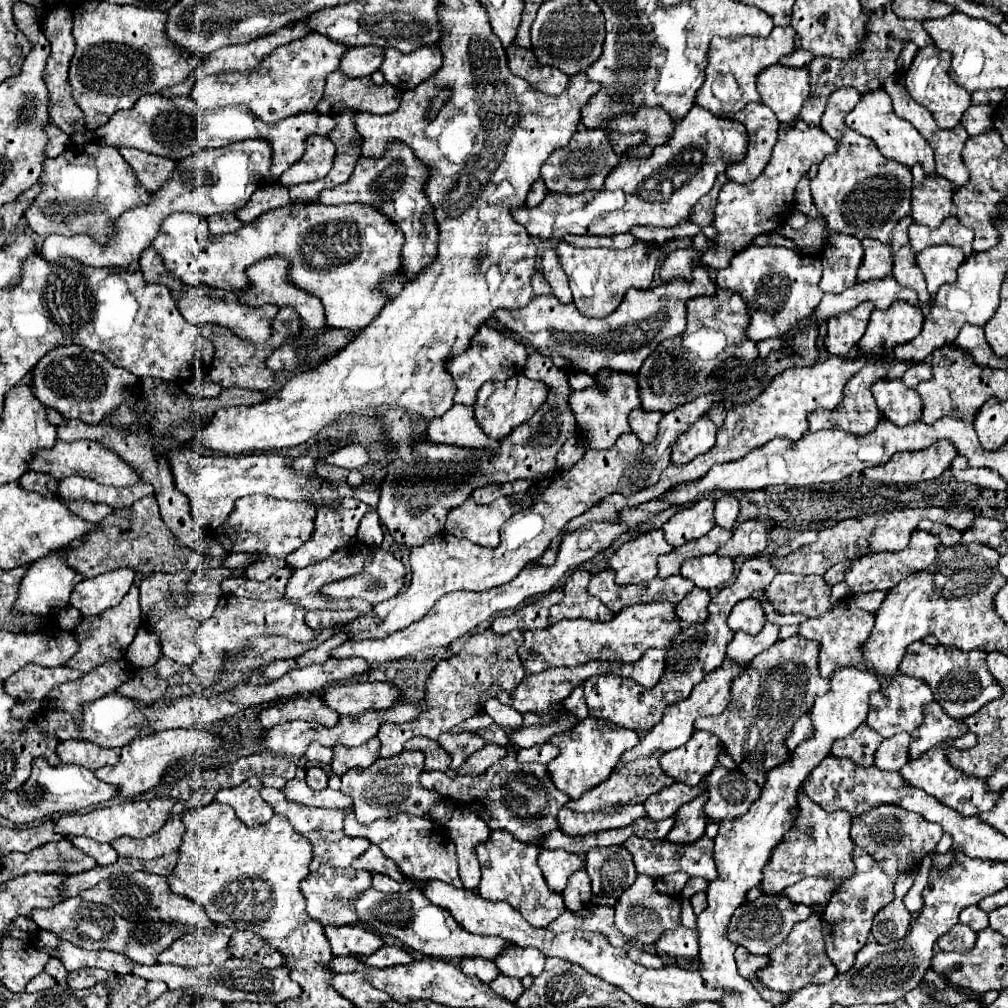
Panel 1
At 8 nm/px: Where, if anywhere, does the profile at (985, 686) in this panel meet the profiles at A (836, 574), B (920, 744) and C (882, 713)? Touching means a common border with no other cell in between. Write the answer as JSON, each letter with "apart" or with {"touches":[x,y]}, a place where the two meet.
{"A":"apart","B":{"touches":[945,711]},"C":{"touches":[920,679]}}

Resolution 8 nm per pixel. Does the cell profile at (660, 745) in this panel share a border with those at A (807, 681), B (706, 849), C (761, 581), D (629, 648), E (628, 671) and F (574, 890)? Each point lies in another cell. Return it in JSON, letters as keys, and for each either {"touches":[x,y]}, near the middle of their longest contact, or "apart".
{"A":{"touches":[726,706]},"B":"apart","C":{"touches":[681,699]},"D":"apart","E":"apart","F":"apart"}

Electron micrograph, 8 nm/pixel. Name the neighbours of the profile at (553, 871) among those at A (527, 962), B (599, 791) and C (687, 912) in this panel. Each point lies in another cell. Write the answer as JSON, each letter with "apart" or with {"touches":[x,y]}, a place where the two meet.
{"A":"apart","B":"apart","C":"apart"}

